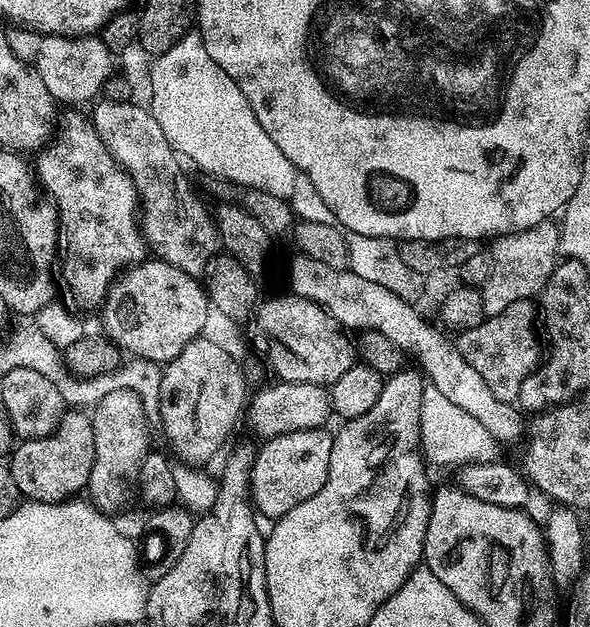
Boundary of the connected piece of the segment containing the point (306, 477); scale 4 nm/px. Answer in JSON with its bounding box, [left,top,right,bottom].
[249,428,333,519]

